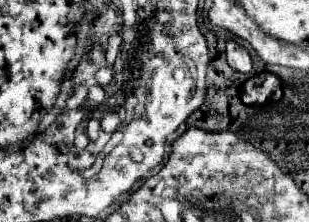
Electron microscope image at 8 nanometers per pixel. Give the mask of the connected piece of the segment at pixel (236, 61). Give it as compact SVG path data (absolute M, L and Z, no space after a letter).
M229 40L225 52L227 52L227 62L229 62L229 66L231 66L233 70L245 72L245 74L251 72L251 68L253 68L251 56L249 56L249 52L247 52L243 46L239 46L235 40Z

